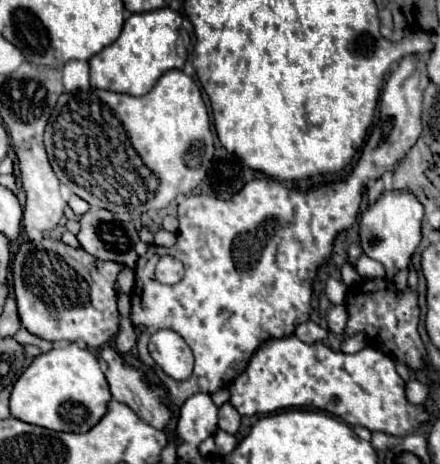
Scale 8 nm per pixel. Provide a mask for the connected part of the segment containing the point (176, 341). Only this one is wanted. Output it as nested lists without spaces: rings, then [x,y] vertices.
[[[161,329],[149,341],[149,351],[155,363],[175,381],[189,379],[193,371],[193,353],[175,331]]]

